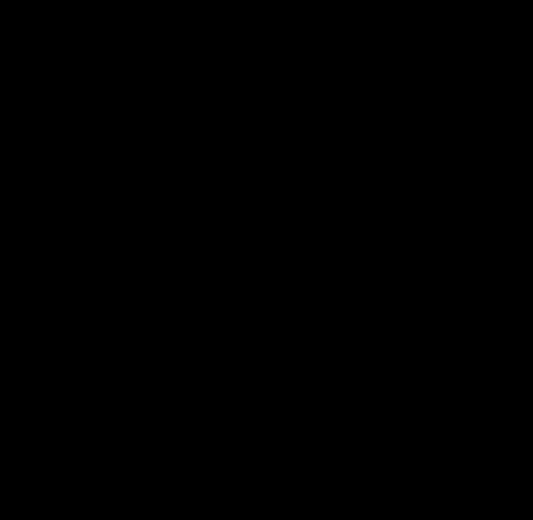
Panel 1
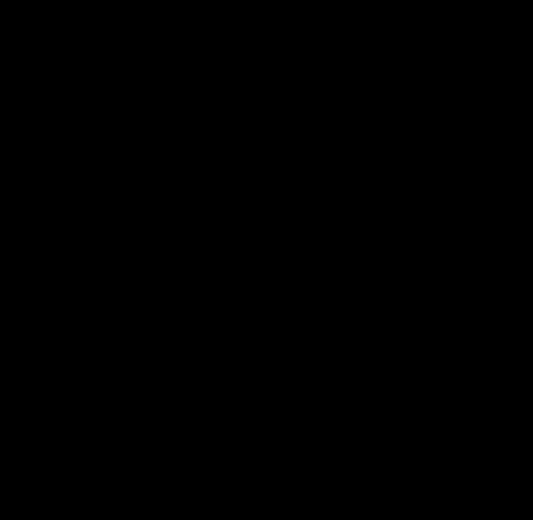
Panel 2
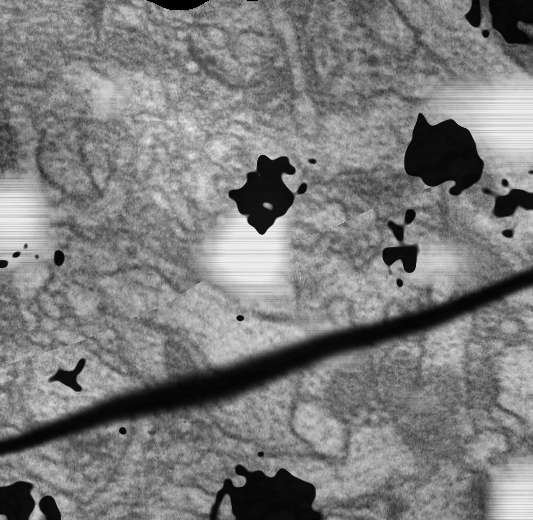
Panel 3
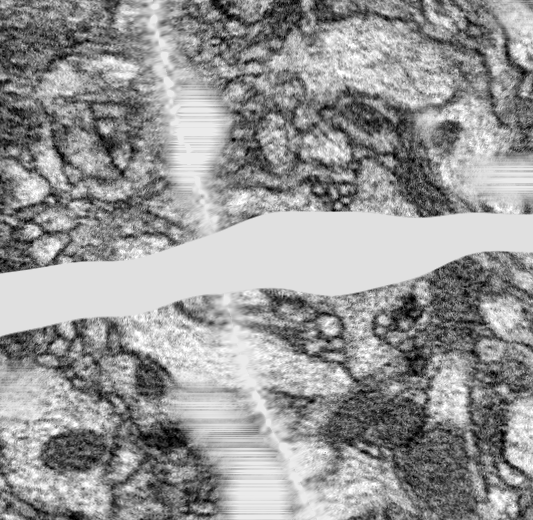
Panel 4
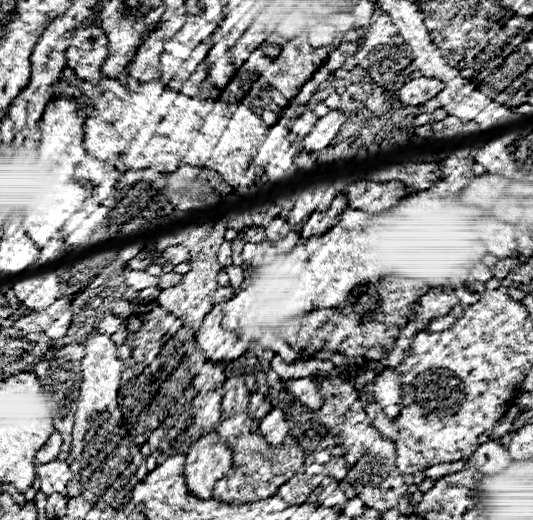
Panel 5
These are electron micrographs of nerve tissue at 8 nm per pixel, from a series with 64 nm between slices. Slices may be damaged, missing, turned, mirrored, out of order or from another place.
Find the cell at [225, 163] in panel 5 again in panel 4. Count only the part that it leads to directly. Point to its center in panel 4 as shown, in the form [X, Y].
[401, 64]

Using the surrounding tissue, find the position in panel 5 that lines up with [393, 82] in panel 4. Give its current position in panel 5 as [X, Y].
[153, 148]

